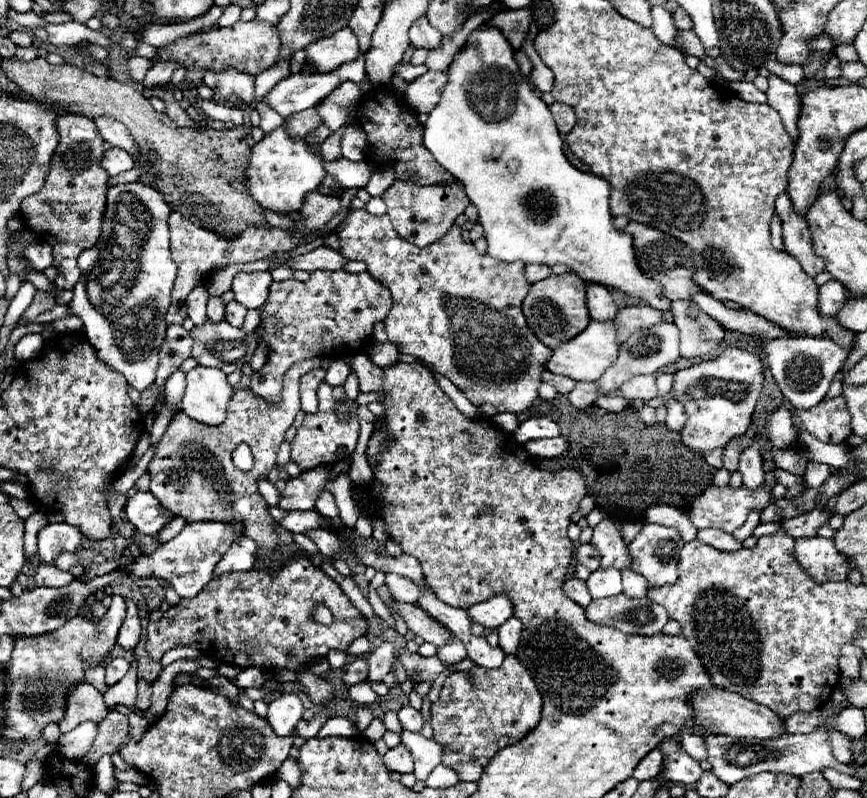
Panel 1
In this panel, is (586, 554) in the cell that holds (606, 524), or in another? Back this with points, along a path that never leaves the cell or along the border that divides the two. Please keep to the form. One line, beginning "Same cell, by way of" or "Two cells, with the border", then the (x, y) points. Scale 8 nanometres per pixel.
Two cells, with the border (590, 543), (591, 545), (594, 545), (601, 554), (600, 568)

